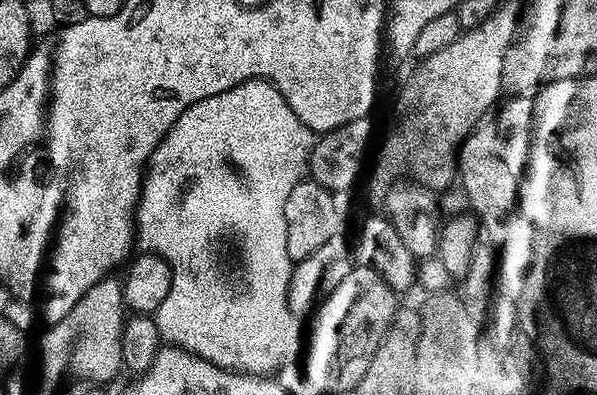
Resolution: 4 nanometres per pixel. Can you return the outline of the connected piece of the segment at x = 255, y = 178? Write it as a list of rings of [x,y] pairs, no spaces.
[[[244,80],[238,84],[232,84],[227,86],[223,90],[215,90],[211,94],[207,94],[203,98],[199,98],[195,102],[191,102],[191,106],[187,106],[187,110],[183,110],[183,114],[175,122],[175,126],[171,130],[170,134],[162,142],[161,148],[158,148],[155,155],[151,160],[151,167],[147,172],[147,191],[143,199],[143,203],[139,209],[139,224],[140,227],[145,230],[146,234],[154,240],[154,245],[163,246],[159,244],[165,244],[163,246],[164,251],[167,253],[169,260],[173,263],[173,284],[169,287],[169,292],[165,295],[165,299],[161,301],[159,305],[159,324],[162,329],[167,333],[170,332],[173,336],[178,336],[178,341],[184,342],[186,345],[192,346],[197,350],[204,350],[209,354],[217,354],[213,352],[238,352],[241,356],[265,356],[277,343],[281,340],[281,320],[283,321],[282,313],[279,311],[279,301],[277,298],[277,283],[279,277],[283,272],[283,260],[278,255],[278,236],[280,234],[279,226],[279,210],[283,206],[283,198],[296,184],[302,183],[303,180],[303,169],[305,167],[305,155],[309,153],[309,145],[313,143],[315,139],[314,129],[310,128],[307,122],[303,122],[303,118],[299,118],[299,114],[295,114],[295,110],[287,98],[283,94],[283,90],[279,90],[279,86],[275,86],[270,80]]]

